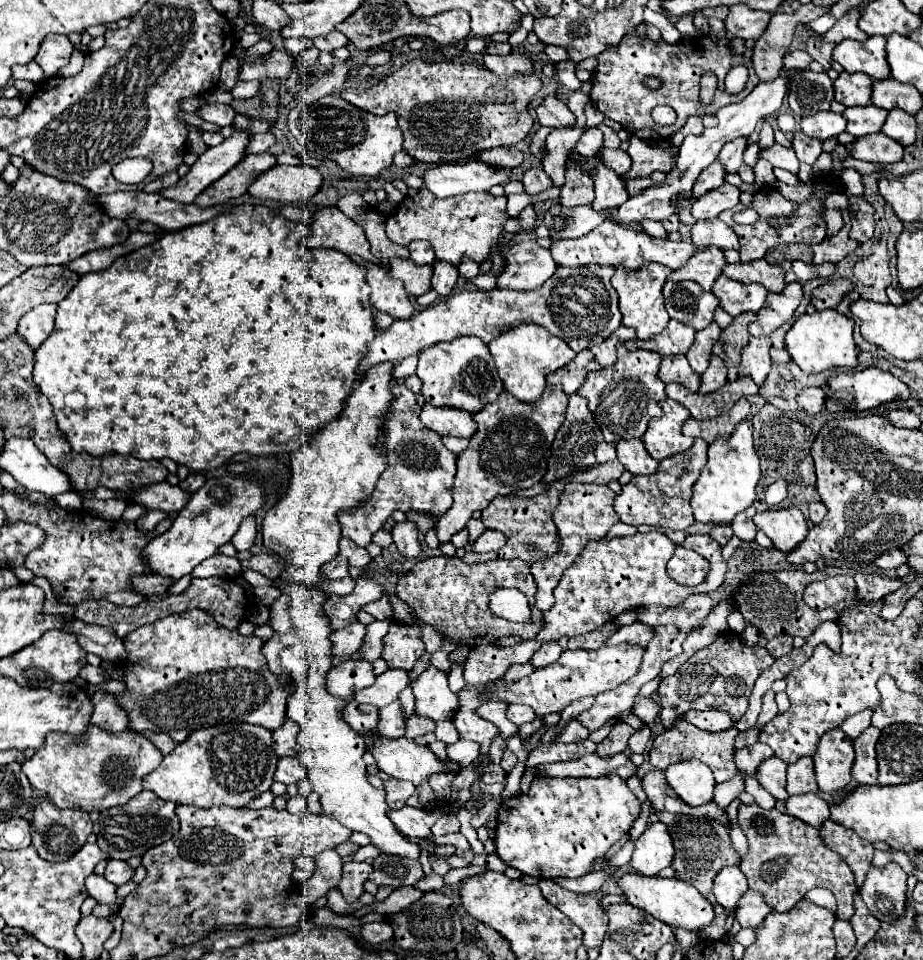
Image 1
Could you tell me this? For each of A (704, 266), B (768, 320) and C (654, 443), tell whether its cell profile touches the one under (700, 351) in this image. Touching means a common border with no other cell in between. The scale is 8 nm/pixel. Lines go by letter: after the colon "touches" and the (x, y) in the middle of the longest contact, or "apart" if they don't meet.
A: apart
B: apart
C: apart

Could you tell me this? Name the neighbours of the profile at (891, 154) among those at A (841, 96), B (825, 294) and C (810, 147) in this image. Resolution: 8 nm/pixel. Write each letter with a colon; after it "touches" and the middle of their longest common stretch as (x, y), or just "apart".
A: apart
B: apart
C: apart

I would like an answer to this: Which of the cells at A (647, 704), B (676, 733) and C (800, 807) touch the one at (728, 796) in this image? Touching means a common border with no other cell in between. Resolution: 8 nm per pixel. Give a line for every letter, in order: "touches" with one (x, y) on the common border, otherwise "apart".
A: apart
B: touches (728, 779)
C: apart

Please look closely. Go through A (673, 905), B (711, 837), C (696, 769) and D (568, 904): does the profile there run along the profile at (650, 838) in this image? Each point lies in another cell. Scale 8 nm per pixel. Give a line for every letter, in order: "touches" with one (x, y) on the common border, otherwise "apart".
A: touches (644, 875)
B: touches (670, 837)
C: apart
D: apart

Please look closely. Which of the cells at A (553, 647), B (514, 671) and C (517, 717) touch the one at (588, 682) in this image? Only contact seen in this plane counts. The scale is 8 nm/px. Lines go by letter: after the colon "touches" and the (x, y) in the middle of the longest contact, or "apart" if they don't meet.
A: touches (552, 662)
B: touches (518, 679)
C: touches (526, 705)

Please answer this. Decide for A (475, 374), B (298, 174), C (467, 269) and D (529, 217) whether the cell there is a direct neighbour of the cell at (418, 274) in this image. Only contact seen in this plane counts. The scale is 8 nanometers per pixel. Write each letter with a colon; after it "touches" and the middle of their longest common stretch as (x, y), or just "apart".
A: apart
B: apart
C: apart
D: apart

